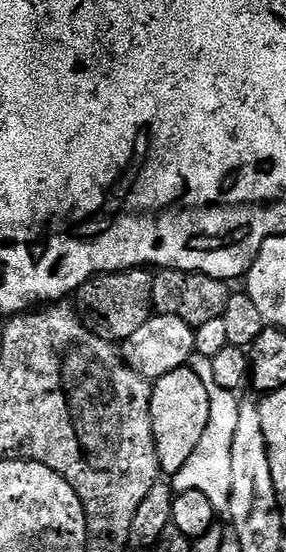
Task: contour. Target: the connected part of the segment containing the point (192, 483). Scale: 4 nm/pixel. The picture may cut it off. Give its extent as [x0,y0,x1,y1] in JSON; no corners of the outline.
[171,352,239,511]

